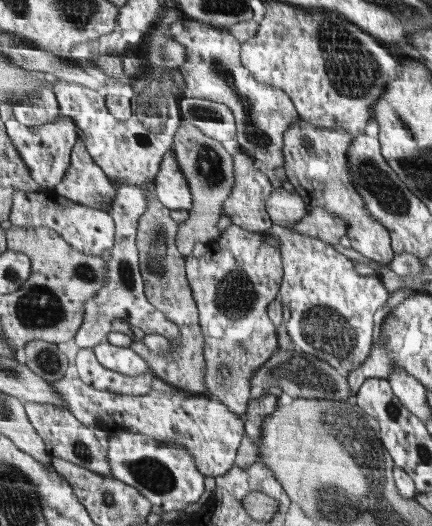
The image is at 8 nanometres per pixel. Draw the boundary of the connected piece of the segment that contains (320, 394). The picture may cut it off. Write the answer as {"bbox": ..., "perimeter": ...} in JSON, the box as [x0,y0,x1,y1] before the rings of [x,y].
{"bbox":[251,348,352,402],"perimeter":[[[297,348],[293,350],[279,349],[275,352],[262,368],[255,372],[251,383],[253,383],[255,393],[278,386],[293,399],[323,399],[340,402],[348,402],[352,399],[352,396],[349,396],[350,388],[347,387],[347,379],[338,369],[331,368],[326,361],[319,360],[318,357],[311,356]]]}

